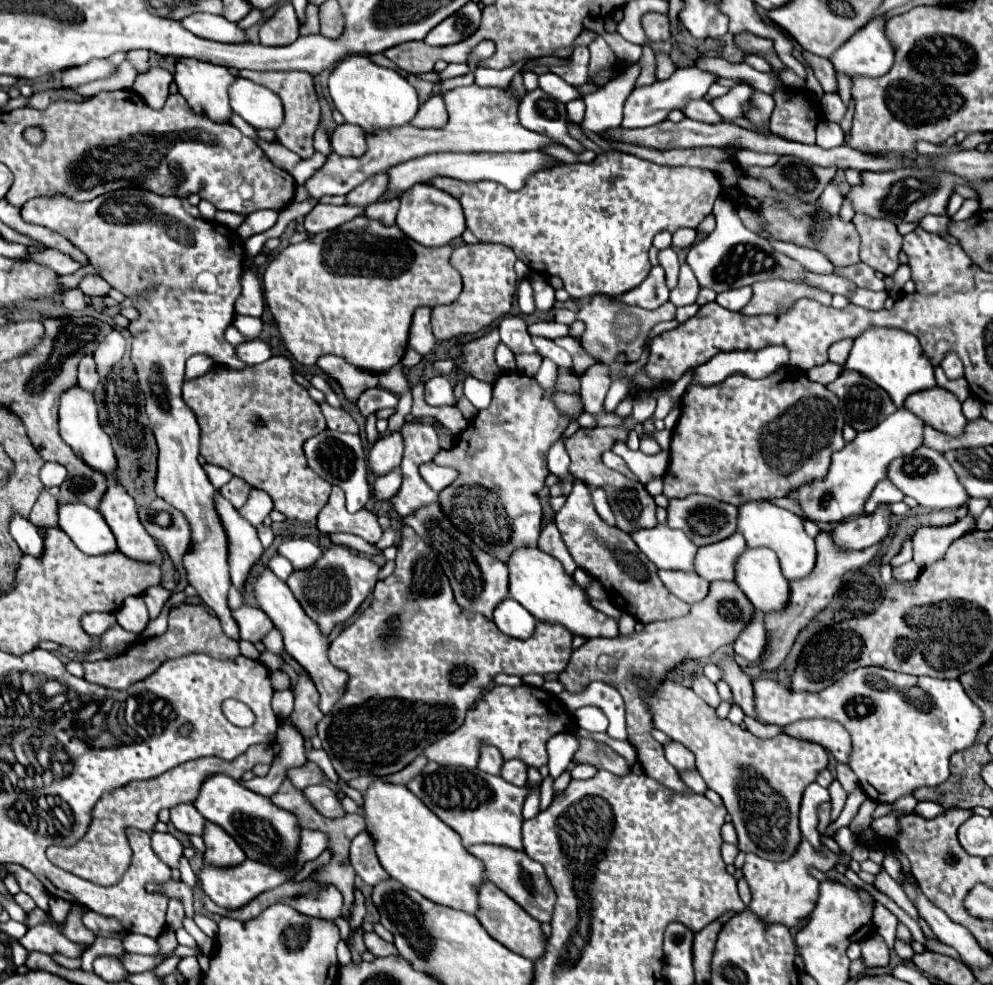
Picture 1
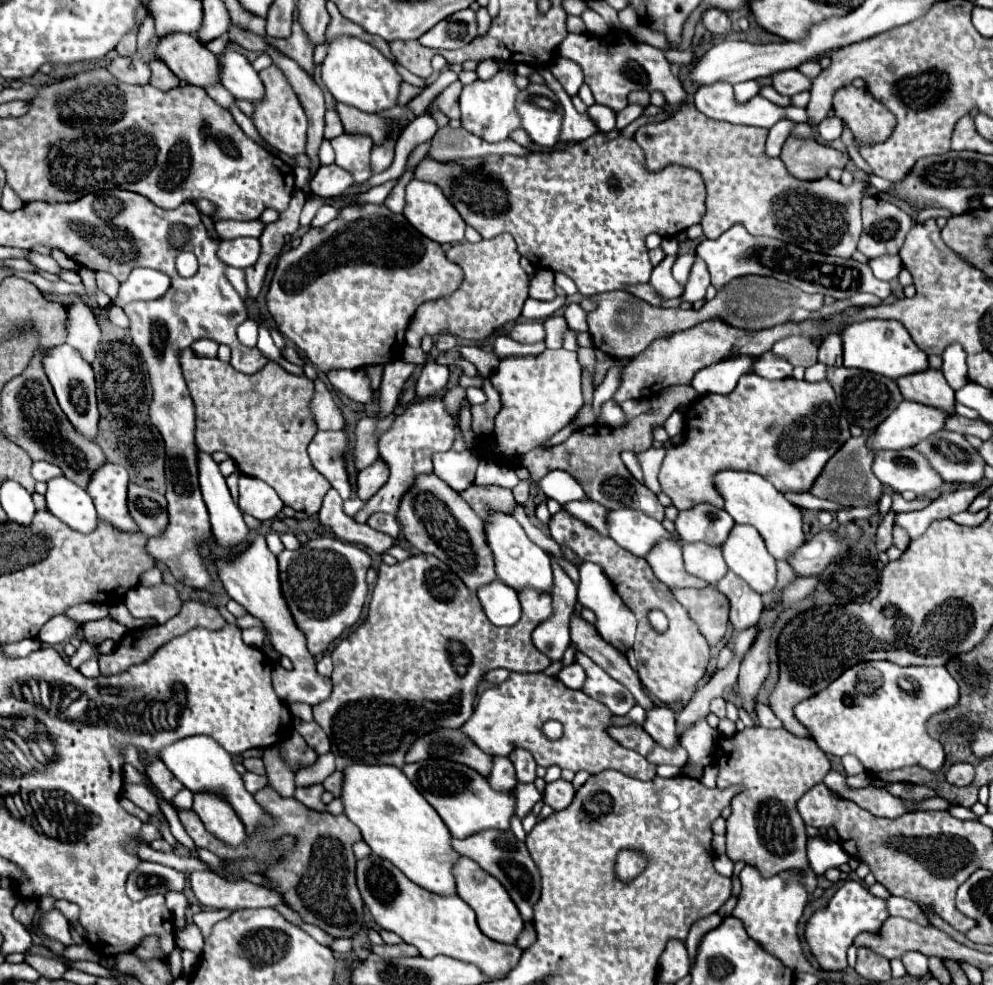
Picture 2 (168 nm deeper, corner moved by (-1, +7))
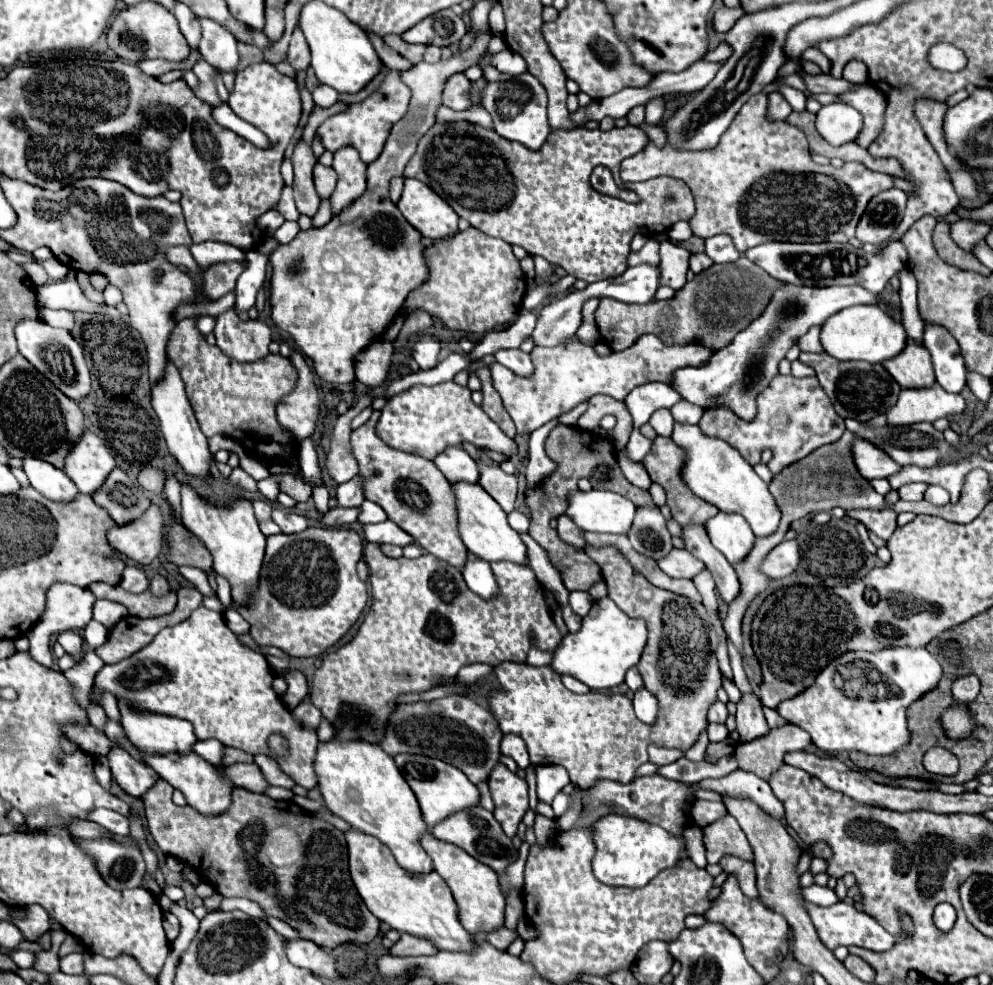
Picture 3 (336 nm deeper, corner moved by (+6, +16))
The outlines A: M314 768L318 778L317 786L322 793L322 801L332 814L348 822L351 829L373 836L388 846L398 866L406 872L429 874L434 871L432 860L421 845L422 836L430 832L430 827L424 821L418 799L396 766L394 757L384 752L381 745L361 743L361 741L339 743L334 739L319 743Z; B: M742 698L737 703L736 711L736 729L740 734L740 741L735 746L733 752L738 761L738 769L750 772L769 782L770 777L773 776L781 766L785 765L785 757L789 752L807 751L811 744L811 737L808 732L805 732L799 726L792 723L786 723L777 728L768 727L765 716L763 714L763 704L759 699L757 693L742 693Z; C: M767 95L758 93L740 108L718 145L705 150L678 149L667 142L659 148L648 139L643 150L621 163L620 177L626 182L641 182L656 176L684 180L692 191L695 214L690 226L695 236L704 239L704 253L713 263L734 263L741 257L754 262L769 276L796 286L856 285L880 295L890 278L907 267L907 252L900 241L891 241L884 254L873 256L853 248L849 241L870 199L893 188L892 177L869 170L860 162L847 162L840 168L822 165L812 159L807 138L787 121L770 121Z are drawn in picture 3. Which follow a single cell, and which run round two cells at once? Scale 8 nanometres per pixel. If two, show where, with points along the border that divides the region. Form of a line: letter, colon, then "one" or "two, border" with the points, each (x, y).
A: one
B: two, border (770, 730), (753, 739), (740, 741)
C: two, border (704, 239), (716, 233), (727, 233), (740, 251), (770, 240), (848, 243)

